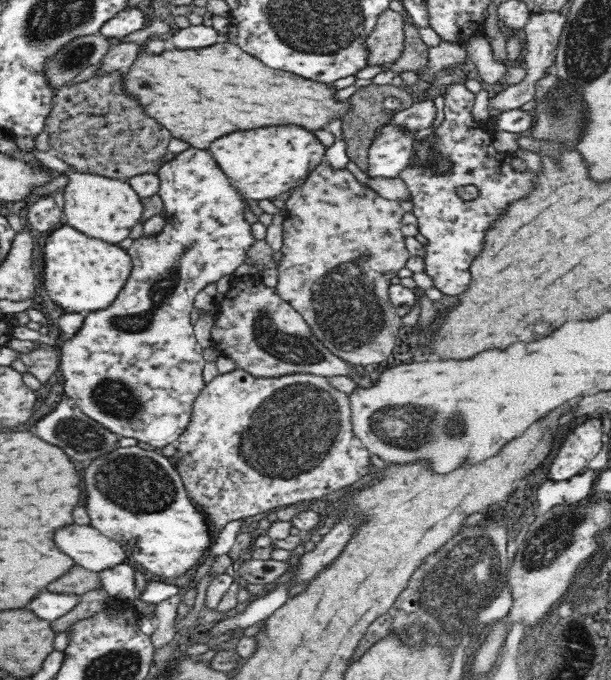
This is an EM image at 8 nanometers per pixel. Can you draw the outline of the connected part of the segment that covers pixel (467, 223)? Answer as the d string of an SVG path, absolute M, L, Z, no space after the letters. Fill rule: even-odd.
M456 83L447 88L443 95L445 120L437 128L434 128L431 148L433 152L439 152L435 158L447 158L451 169L449 173L440 173L434 167L428 165L408 165L399 177L405 182L413 199L413 209L410 214L417 218L417 229L425 236L428 243L424 245L424 272L432 278L434 286L444 294L454 296L464 292L470 282L470 265L480 252L484 244L484 235L487 228L504 212L504 209L513 200L525 197L532 189L535 181L534 172L530 169L517 172L512 169L510 163L504 164L502 158L509 156L506 153L496 152L492 144L493 135L490 135L484 122L476 122L472 116L474 106L474 93L466 89L464 83ZM458 186L476 186L479 195L473 200L464 201L456 195Z

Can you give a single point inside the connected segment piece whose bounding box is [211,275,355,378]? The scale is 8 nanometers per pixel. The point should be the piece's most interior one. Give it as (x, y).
(263, 335)

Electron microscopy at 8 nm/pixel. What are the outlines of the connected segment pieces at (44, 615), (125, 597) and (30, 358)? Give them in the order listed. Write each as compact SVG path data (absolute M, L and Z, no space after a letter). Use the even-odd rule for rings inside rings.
M42 592L38 594L26 608L30 608L38 618L42 620L56 620L70 612L79 603L80 595L76 594L52 594L52 592Z
M130 561L101 570L98 574L102 587L108 592L110 599L131 602L137 598L134 569Z
M36 342L40 346L29 353L19 353L27 372L33 374L42 384L50 380L50 376L58 370L59 357L55 346Z

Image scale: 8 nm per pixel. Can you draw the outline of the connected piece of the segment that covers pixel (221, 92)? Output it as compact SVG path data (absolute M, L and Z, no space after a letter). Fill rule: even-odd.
M230 41L198 50L164 50L162 54L137 52L136 61L123 74L123 90L144 107L146 116L167 128L173 138L202 150L208 149L216 138L236 130L278 124L296 124L304 126L306 130L326 129L332 119L342 120L350 112L347 100L334 101L333 94L337 90L330 84L272 70Z

